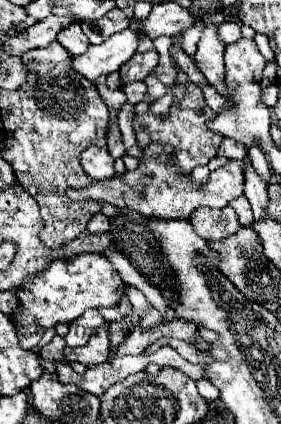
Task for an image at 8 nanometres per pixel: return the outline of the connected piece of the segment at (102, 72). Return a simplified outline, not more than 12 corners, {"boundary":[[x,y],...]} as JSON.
{"boundary":[[126,28],[72,57],[73,70],[96,84],[118,110],[126,96],[108,90],[106,76],[120,70],[138,48]]}

